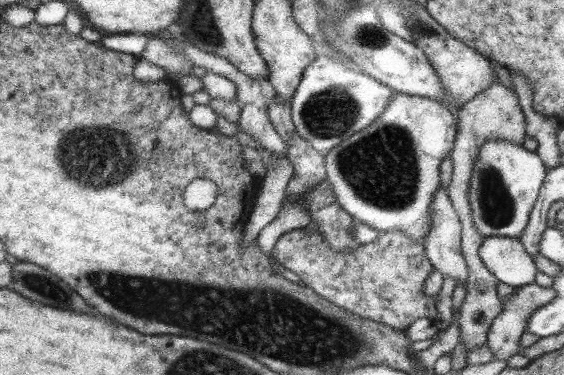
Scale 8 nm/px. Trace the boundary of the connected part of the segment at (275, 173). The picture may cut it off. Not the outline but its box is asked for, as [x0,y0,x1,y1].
[234,128,293,246]

